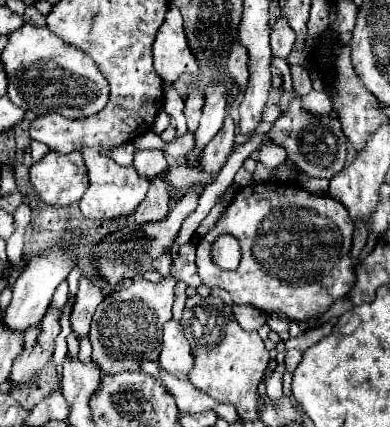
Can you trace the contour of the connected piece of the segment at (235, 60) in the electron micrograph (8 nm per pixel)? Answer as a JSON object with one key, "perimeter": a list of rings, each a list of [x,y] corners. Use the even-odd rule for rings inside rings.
{"perimeter":[[[236,42],[230,56],[228,56],[228,62],[226,62],[226,68],[228,68],[228,74],[230,78],[238,84],[240,90],[246,88],[246,82],[248,82],[248,56],[246,56],[246,50]]]}

